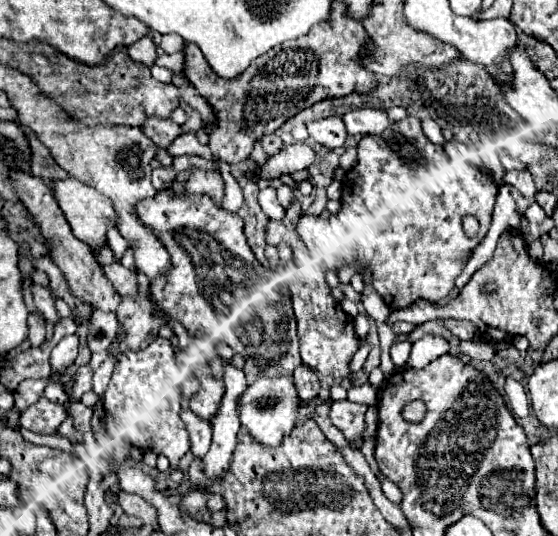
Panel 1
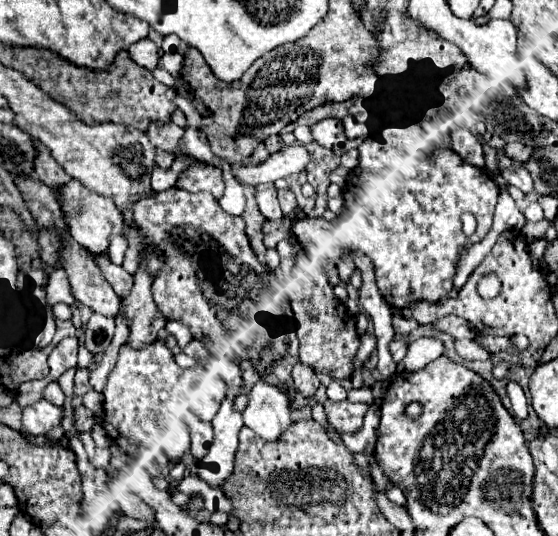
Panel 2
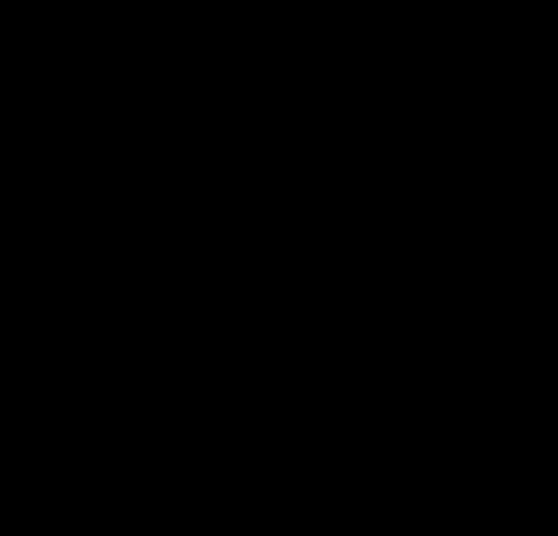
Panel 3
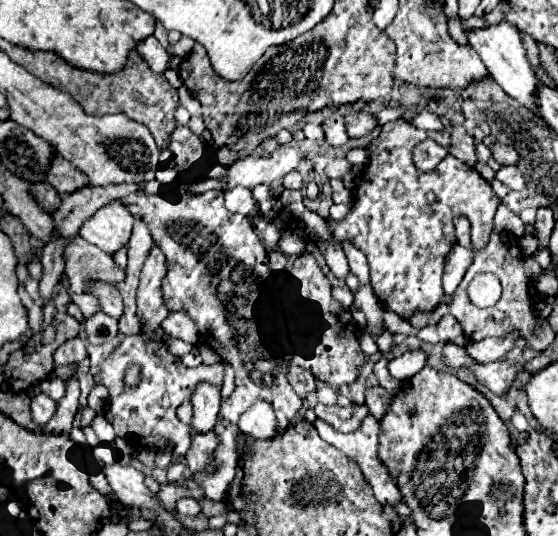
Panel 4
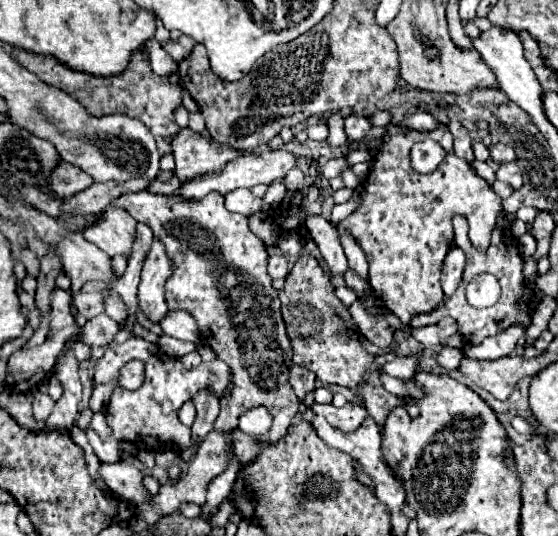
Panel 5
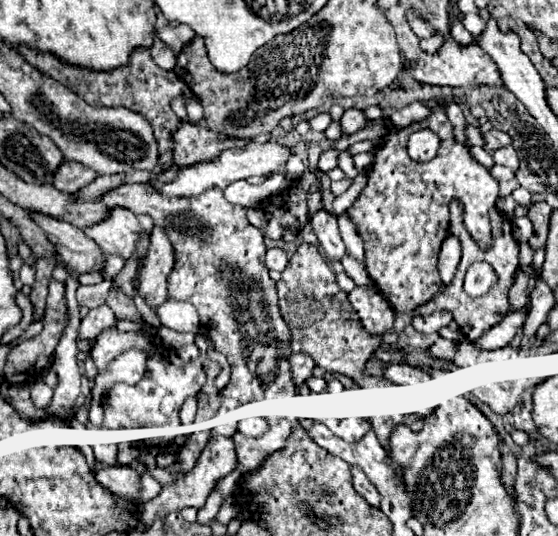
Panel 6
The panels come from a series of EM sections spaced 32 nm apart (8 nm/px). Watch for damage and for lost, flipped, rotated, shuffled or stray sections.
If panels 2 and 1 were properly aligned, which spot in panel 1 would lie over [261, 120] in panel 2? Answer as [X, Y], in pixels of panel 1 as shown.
[261, 119]

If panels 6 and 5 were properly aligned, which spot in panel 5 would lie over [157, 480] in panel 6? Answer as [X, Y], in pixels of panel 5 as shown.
[157, 478]

